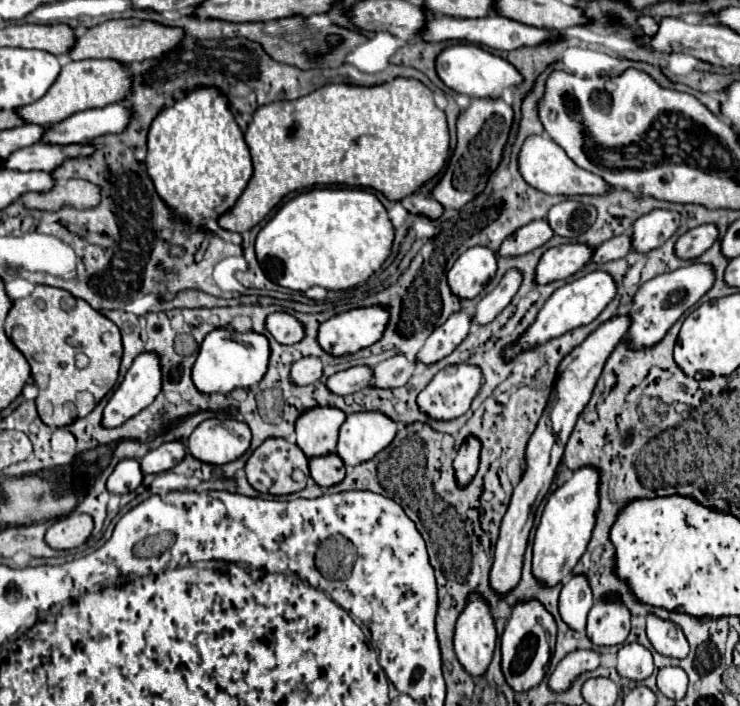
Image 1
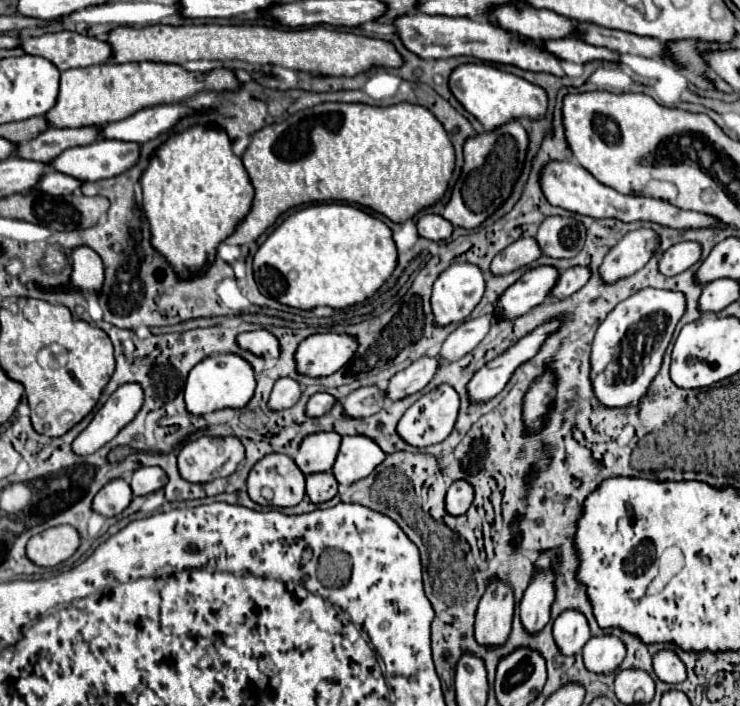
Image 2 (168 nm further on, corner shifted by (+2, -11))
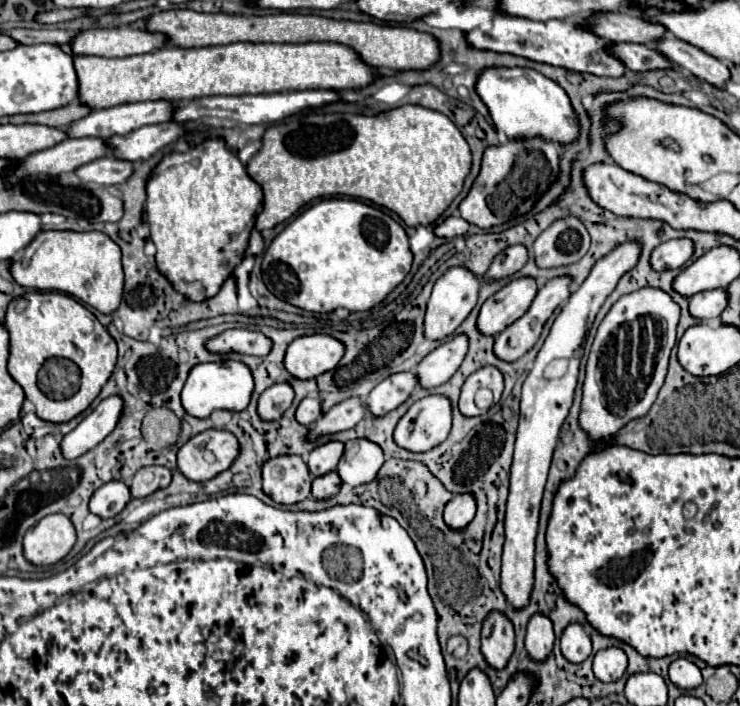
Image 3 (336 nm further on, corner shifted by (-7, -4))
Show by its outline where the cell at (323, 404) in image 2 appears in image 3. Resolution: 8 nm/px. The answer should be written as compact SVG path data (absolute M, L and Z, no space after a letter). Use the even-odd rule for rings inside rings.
M305 398L295 410L295 420L303 426L313 424L313 420L317 420L317 416L321 416L321 402L315 398Z

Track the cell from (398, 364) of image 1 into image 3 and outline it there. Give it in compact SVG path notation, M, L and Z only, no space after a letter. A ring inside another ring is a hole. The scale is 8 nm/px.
M349 398L349 400L333 406L313 426L309 426L307 440L317 440L319 436L327 436L327 434L349 430L363 416L365 416L365 406L359 402L359 398Z

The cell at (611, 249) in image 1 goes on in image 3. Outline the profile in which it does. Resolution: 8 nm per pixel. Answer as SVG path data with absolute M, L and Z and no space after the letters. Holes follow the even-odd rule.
M559 276L559 278L549 280L543 288L537 290L537 296L535 296L533 304L529 306L529 310L527 310L519 320L515 320L511 326L507 326L503 332L499 332L499 334L495 336L493 354L495 354L499 360L515 362L517 358L521 358L523 354L527 354L527 352L533 348L533 344L535 344L537 338L541 336L541 330L543 330L545 322L551 318L553 310L555 310L561 302L565 302L565 300L569 298L569 282L571 282L571 280L569 280L567 276Z

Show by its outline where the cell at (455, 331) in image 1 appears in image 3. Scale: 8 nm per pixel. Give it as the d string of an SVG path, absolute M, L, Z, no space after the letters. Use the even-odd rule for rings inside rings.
M413 372L393 374L369 392L369 396L365 398L365 408L371 416L385 416L387 412L403 404L413 388L417 388L417 376Z

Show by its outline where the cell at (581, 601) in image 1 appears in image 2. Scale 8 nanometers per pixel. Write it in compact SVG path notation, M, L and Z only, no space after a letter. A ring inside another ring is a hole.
M566 609L554 619L554 641L564 655L576 655L590 639L586 617L576 609Z

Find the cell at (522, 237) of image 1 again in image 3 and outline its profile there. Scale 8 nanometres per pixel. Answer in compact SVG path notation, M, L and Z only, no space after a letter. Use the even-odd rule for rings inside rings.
M517 244L517 246L509 246L505 248L501 254L495 256L493 264L489 266L489 270L485 272L483 278L493 278L493 280L501 280L507 276L513 276L517 270L523 268L523 264L527 262L527 248Z

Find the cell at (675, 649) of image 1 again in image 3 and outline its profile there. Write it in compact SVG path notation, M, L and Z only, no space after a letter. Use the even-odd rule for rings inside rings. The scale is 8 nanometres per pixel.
M677 658L669 666L669 680L679 688L679 690L693 690L701 686L701 670L689 662L687 658Z

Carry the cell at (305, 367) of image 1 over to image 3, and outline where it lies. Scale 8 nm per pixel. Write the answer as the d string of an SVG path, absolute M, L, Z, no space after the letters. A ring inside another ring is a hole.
M273 384L267 388L257 402L257 414L261 420L277 420L293 402L293 388L289 384Z

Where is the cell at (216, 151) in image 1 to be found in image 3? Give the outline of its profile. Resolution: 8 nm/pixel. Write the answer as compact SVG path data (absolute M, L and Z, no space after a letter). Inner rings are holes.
M221 138L205 140L185 154L167 154L149 178L149 200L145 204L147 224L151 230L149 238L157 248L157 270L173 284L179 294L187 296L193 302L213 298L221 290L223 282L235 274L235 266L243 260L255 218L261 212L261 202L261 186L249 178L245 166Z

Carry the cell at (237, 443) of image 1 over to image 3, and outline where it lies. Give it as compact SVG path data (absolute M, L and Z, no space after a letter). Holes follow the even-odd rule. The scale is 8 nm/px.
M205 430L179 448L177 468L193 482L207 482L227 470L237 454L239 442L231 432Z

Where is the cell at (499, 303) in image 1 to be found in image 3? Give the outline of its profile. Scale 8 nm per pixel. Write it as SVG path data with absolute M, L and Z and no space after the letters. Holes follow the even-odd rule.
M461 334L443 342L429 356L425 356L425 360L421 360L419 366L415 368L419 386L435 388L445 384L461 366L465 352L467 352L467 340Z

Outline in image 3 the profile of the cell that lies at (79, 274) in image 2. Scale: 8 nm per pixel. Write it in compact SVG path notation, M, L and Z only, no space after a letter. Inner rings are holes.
M43 230L25 248L21 256L11 260L9 272L19 286L39 292L63 292L93 306L101 314L113 314L123 294L121 248L103 232L71 232Z

